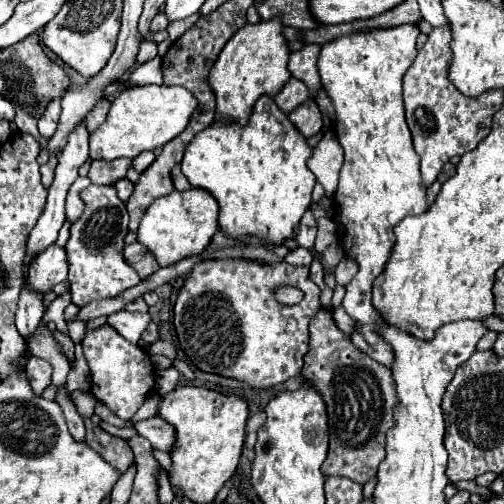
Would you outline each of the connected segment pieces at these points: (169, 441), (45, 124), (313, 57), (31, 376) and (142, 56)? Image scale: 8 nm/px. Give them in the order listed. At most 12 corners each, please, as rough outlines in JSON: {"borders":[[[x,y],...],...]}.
{"borders":[[[164,418],[136,422],[136,430],[166,454],[176,444],[176,428]],[[54,98],[38,120],[44,138],[52,138],[60,122],[60,98]],[[320,44],[290,54],[294,78],[304,80],[312,98],[320,86],[316,70]],[[28,358],[28,382],[38,396],[50,386],[52,366]],[[143,40],[136,60],[145,63],[158,55],[157,43]]]}

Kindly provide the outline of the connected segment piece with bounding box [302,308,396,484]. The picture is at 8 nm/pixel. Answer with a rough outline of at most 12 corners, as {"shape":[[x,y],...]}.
{"shape":[[320,308],[302,376],[328,406],[324,474],[366,484],[384,460],[390,368]]}

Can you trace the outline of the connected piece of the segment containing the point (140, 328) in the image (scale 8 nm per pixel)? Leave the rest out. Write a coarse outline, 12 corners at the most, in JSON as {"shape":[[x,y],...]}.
{"shape":[[122,310],[108,316],[132,344],[138,344],[152,316],[148,312]]}

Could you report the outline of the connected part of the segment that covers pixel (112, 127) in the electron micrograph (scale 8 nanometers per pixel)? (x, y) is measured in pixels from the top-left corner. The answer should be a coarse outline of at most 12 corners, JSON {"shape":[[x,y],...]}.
{"shape":[[126,88],[90,134],[92,160],[136,158],[178,136],[198,100]]}

